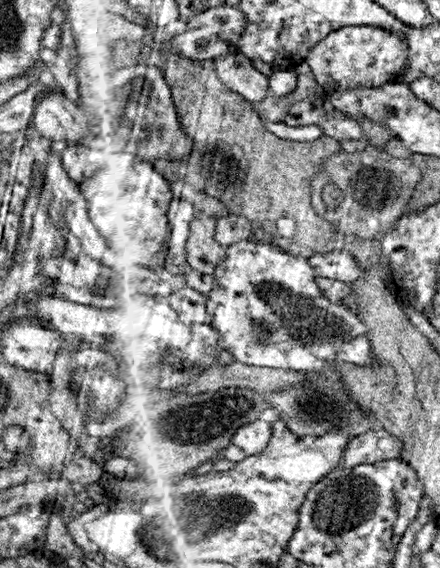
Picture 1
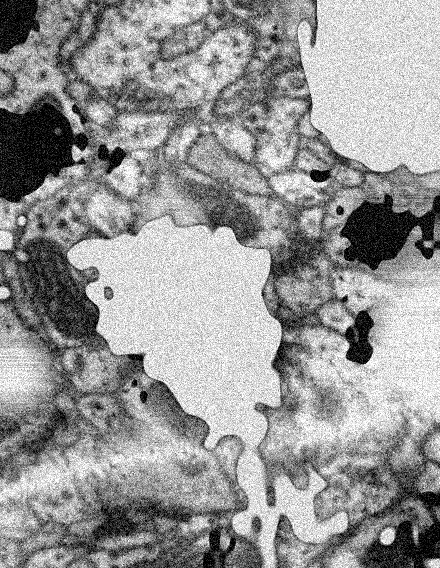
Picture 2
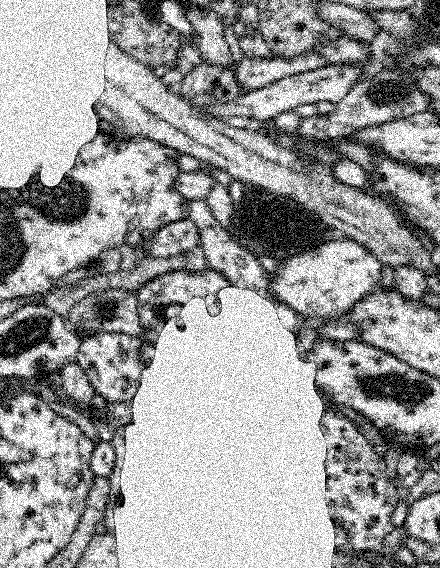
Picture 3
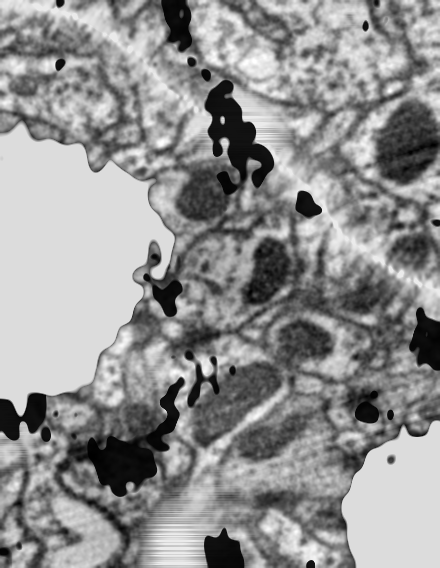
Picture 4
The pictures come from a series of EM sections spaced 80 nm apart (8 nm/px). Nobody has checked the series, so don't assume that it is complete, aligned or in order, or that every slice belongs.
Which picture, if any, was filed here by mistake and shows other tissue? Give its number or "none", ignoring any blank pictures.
3

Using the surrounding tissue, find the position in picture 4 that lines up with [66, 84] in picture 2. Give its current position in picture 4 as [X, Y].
[390, 79]

